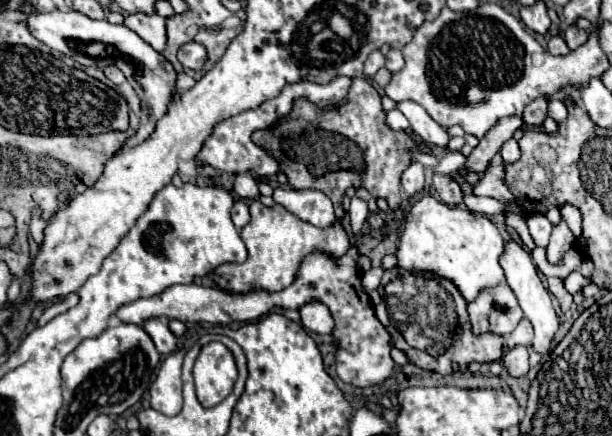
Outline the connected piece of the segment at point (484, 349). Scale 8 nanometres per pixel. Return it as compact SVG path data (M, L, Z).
M448 278L442 280L442 286L452 294L452 298L454 298L454 302L456 302L456 312L458 312L458 318L460 318L460 326L456 328L456 334L454 334L452 344L450 344L450 348L446 350L446 354L442 354L442 356L438 356L438 358L432 358L432 356L428 356L426 352L408 346L408 342L406 342L404 336L400 334L400 330L396 330L396 326L390 322L388 312L386 312L386 306L384 306L384 304L378 304L378 306L376 306L376 316L378 316L378 320L386 326L386 330L390 332L390 336L392 336L392 344L394 344L396 348L400 348L400 350L408 356L408 360L410 360L414 366L420 366L420 368L424 368L424 370L432 370L432 372L438 372L438 374L468 372L468 366L470 366L472 362L480 362L480 364L482 364L482 362L494 362L494 360L500 360L500 358L502 358L504 336L500 336L500 334L472 334L472 326L468 326L468 310L466 310L468 302L464 302L464 296L460 294L460 290L456 290L454 282L448 282Z

